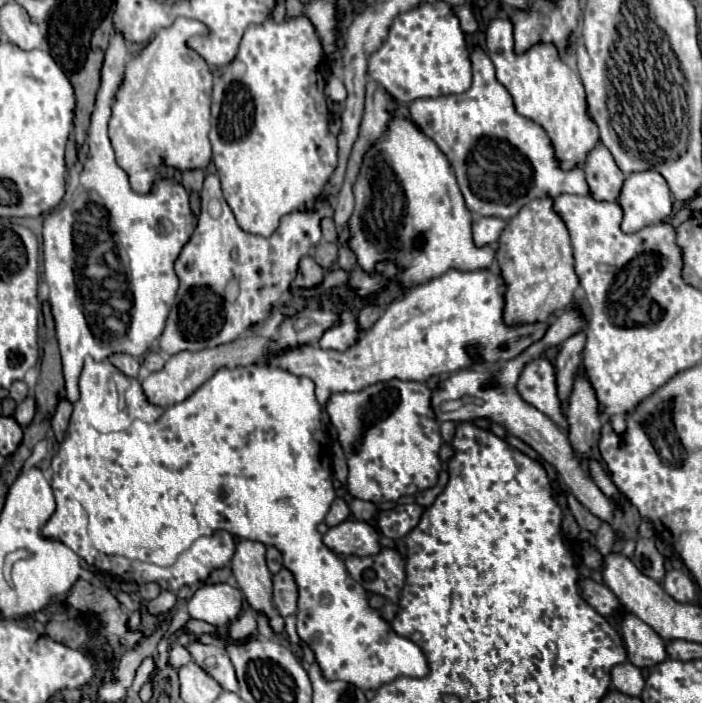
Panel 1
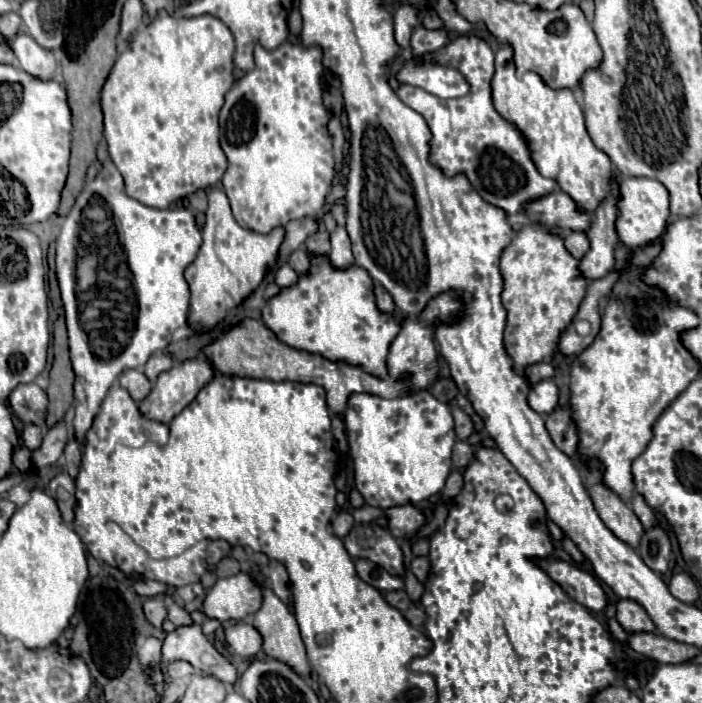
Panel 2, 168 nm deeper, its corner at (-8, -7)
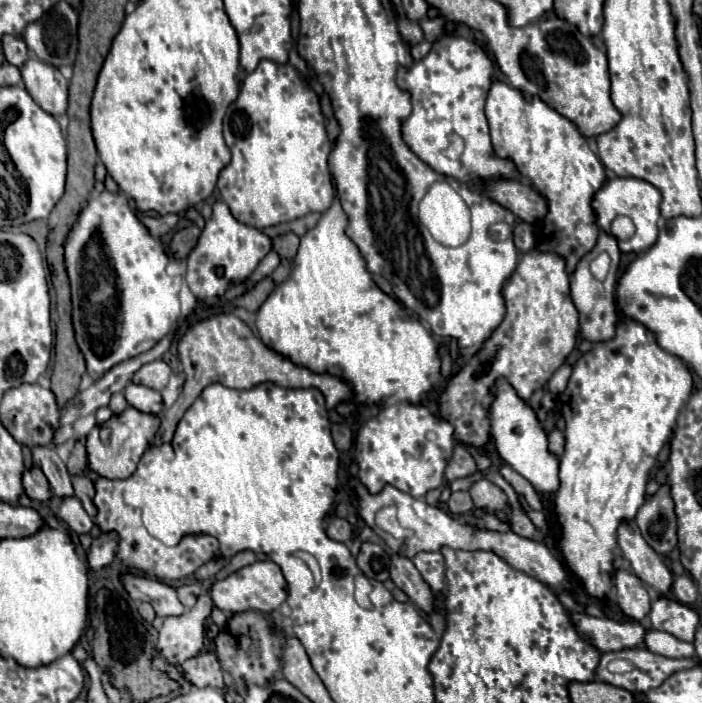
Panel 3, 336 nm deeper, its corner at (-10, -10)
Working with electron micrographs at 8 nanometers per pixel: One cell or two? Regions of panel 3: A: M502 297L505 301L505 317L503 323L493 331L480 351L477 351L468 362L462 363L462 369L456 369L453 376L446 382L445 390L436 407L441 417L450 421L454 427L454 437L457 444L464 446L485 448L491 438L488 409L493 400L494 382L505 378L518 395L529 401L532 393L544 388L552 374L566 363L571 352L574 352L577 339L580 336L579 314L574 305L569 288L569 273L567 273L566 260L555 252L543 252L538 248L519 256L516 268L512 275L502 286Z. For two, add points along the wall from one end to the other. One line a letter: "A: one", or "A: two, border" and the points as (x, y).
A: one

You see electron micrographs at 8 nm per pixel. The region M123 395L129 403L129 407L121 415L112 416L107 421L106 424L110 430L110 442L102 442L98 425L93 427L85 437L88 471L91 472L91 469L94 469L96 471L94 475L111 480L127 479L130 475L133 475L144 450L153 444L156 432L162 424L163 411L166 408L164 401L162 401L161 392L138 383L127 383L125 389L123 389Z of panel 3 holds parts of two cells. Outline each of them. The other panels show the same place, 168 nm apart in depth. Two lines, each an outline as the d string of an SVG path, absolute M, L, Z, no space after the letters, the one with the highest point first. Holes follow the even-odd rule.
M127 383L123 395L129 406L143 413L163 414L166 408L161 392L138 383Z
M129 406L121 415L112 416L107 421L110 430L110 442L103 443L100 438L99 426L93 427L90 433L85 437L85 445L88 453L88 471L94 469L94 475L105 477L107 479L127 479L137 469L137 465L144 450L153 444L156 432L162 424L163 414L143 413L134 407Z

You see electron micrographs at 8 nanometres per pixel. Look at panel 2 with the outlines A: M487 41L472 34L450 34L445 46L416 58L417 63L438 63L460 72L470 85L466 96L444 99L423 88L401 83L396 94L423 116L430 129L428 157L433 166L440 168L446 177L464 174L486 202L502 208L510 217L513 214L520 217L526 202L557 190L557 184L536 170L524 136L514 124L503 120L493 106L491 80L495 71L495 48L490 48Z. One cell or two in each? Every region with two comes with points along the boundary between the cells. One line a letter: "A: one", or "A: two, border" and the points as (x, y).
A: one

